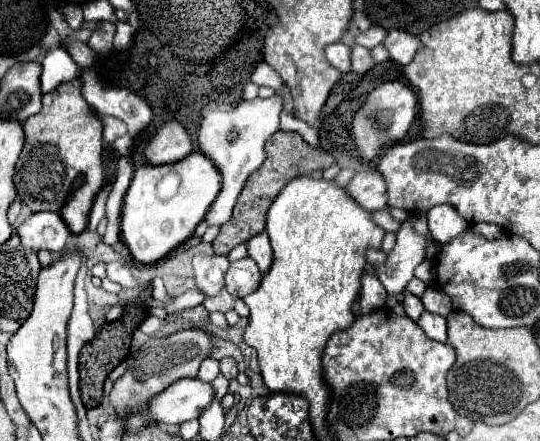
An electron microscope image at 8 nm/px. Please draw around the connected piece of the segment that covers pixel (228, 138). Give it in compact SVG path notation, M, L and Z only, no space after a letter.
M281 96L273 98L255 98L249 102L241 102L239 106L223 112L223 110L211 110L205 114L199 126L199 148L203 154L207 154L219 168L223 176L223 186L215 202L211 204L207 212L207 220L211 226L221 226L231 218L233 206L237 202L237 196L243 190L245 180L263 164L265 160L265 144L269 138L279 132L279 112L281 112L283 100Z

